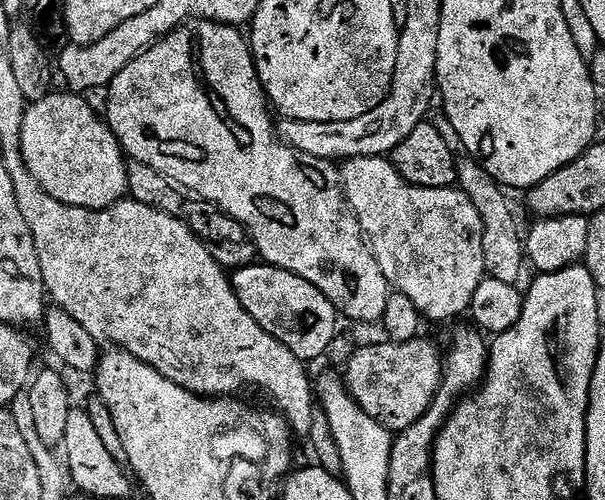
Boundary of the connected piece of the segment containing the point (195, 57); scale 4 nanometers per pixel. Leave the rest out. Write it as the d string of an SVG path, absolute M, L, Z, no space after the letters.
M201 20L195 21L193 24L179 26L173 34L167 34L166 37L158 39L153 46L147 46L140 56L136 56L136 60L132 60L132 64L123 68L110 81L108 93L110 93L110 103L107 104L106 110L104 109L104 121L110 131L117 136L123 151L133 161L148 164L148 168L156 168L156 172L169 178L175 186L197 196L203 202L210 202L214 206L220 207L225 214L232 216L245 230L250 232L251 238L254 239L257 257L265 265L292 272L296 276L308 280L308 284L320 288L320 292L324 292L324 296L328 296L328 300L343 319L351 318L354 322L381 323L384 308L392 293L392 287L380 272L380 264L371 254L362 229L358 226L358 221L354 219L353 213L346 205L339 167L328 159L317 159L315 156L293 150L288 143L278 137L275 119L270 119L272 107L267 99L266 89L262 86L260 76L256 72L254 54L250 51L247 35L239 27L225 26L223 22L203 22Z

